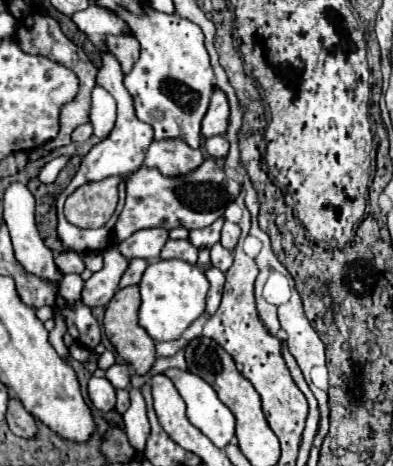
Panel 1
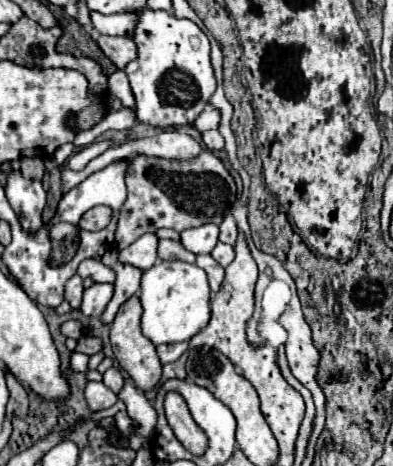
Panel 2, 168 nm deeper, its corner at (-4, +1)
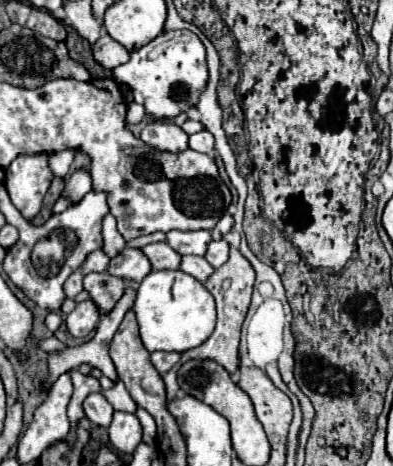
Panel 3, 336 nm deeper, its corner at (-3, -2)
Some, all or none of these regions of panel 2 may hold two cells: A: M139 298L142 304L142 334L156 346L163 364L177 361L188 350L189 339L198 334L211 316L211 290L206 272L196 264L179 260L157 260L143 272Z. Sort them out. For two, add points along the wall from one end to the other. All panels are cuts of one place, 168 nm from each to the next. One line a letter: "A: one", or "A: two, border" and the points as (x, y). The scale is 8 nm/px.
A: two, border (188, 341), (181, 340), (157, 346)

